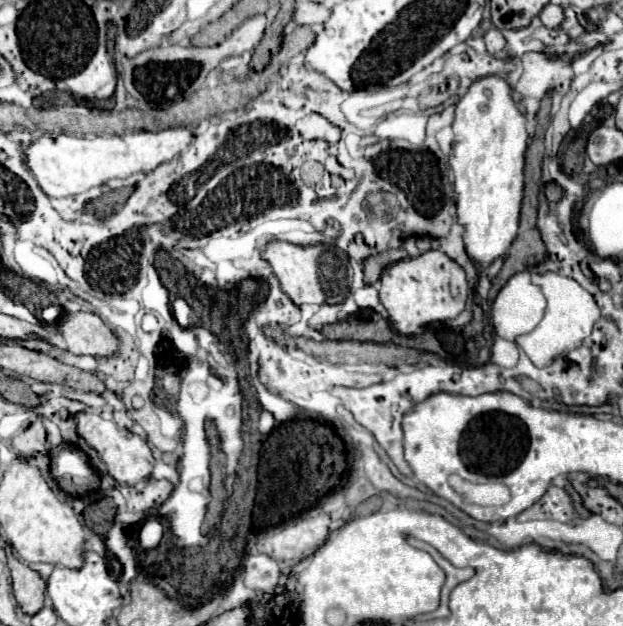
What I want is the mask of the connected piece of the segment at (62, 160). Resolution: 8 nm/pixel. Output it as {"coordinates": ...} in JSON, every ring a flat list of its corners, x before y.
{"coordinates":[[175,127,157,133,133,131,125,135,97,135,91,139,71,135,41,135,33,139,25,149,25,165,37,179,37,185,47,197,69,197,83,193,95,185,103,185,107,179,125,179,131,173,153,171,161,163,181,153,193,139,191,129]]}

